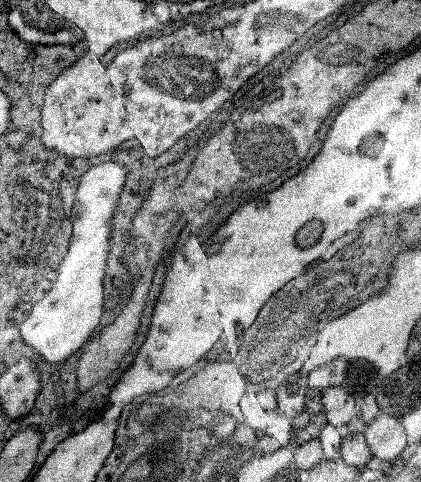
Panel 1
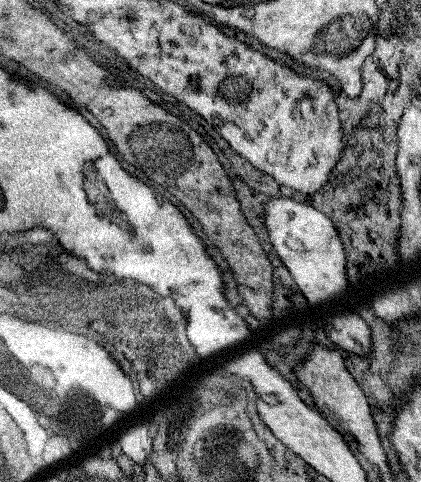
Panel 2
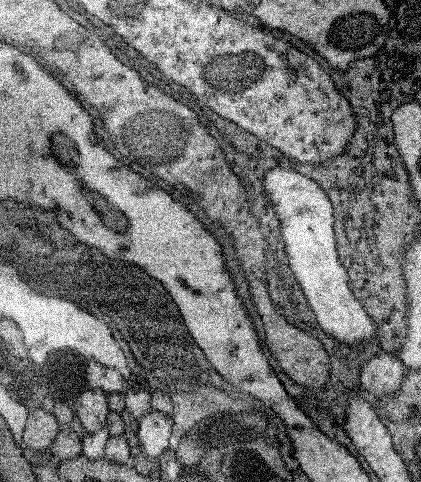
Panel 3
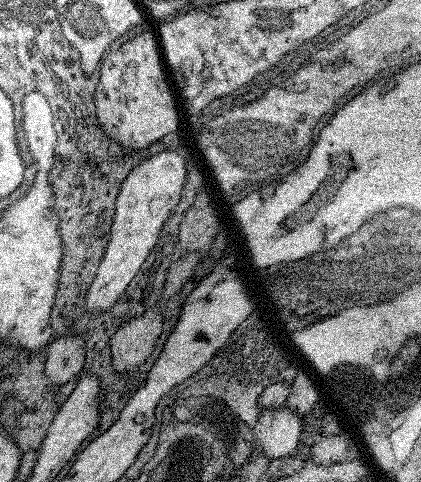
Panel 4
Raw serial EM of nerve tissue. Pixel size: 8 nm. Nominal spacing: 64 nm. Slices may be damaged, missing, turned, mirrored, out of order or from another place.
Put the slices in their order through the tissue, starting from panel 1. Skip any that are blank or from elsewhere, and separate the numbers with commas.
1, 3, 4, 2

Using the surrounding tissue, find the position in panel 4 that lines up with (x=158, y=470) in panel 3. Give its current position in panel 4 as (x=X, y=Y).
(x=271, y=462)

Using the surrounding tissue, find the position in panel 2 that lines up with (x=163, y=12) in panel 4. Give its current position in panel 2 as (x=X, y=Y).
(x=230, y=18)

